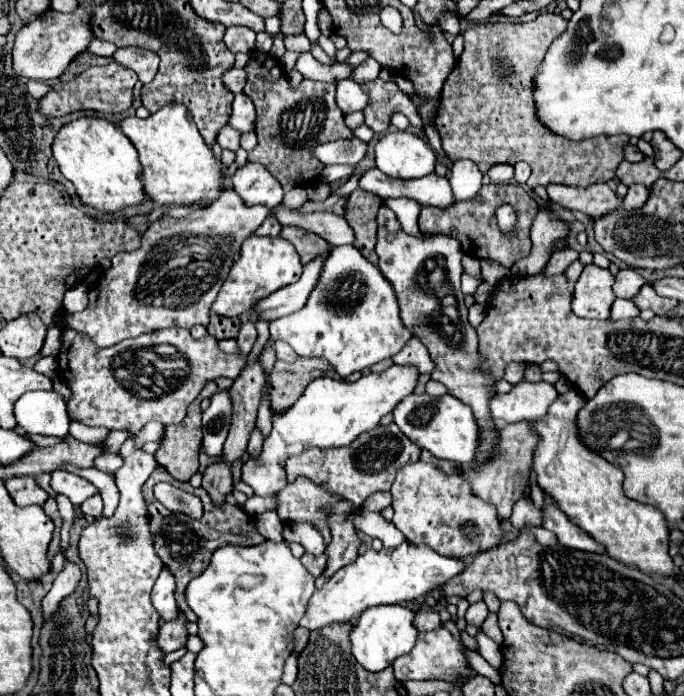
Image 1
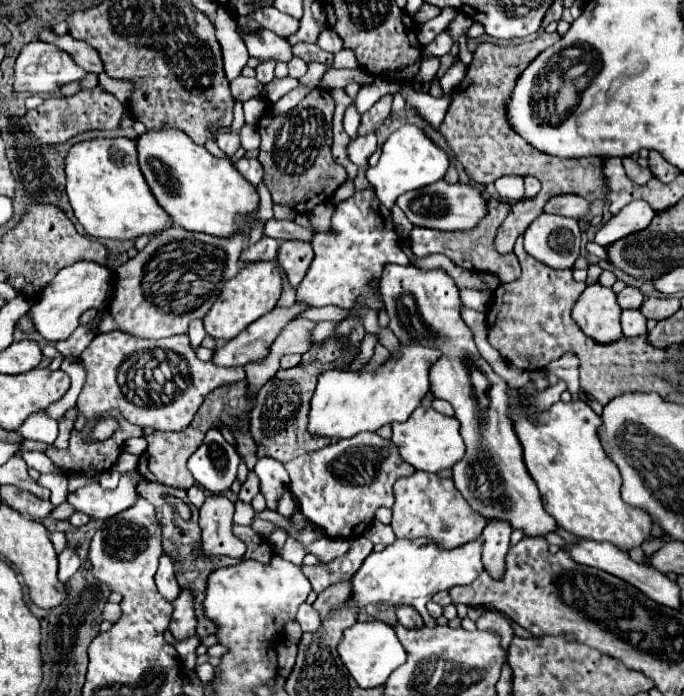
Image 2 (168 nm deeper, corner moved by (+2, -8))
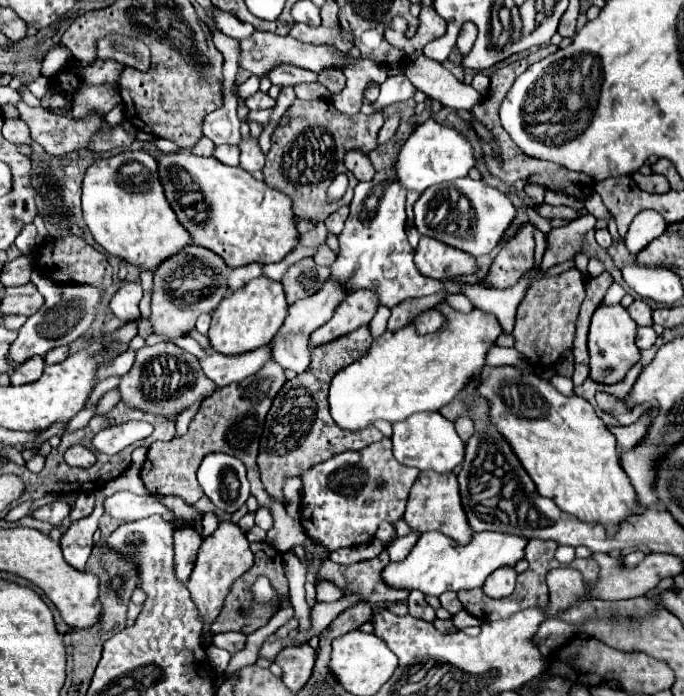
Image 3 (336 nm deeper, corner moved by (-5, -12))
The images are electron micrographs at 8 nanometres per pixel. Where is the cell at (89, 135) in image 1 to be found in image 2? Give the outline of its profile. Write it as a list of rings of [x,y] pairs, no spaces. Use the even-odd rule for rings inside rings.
[[[94,138],[74,144],[66,158],[64,158],[64,170],[66,170],[66,194],[70,198],[70,206],[78,218],[78,222],[84,226],[84,230],[90,236],[96,238],[116,238],[116,240],[128,240],[138,238],[140,234],[156,234],[164,230],[170,224],[170,216],[156,204],[154,194],[150,192],[136,160],[136,142],[128,138]]]

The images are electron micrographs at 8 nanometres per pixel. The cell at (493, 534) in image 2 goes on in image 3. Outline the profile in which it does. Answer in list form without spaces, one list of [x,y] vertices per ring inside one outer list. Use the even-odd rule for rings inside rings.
[[[499,568],[485,580],[483,592],[489,598],[505,598],[515,590],[515,578],[517,572],[513,568]]]

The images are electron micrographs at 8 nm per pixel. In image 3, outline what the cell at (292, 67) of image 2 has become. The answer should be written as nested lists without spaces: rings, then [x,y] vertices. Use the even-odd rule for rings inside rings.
[[[318,82],[296,85],[295,94],[302,100],[328,99],[330,97],[328,90]]]

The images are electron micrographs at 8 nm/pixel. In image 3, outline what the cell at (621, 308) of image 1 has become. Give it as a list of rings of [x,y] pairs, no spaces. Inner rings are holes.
[[[637,328],[637,346],[641,350],[647,350],[655,344],[657,340],[657,332],[653,328]]]

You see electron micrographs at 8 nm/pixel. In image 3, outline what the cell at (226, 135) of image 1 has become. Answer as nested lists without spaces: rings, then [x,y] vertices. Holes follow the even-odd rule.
[[[215,146],[213,150],[213,158],[217,158],[219,162],[225,162],[227,166],[239,166],[239,148],[237,146]]]

